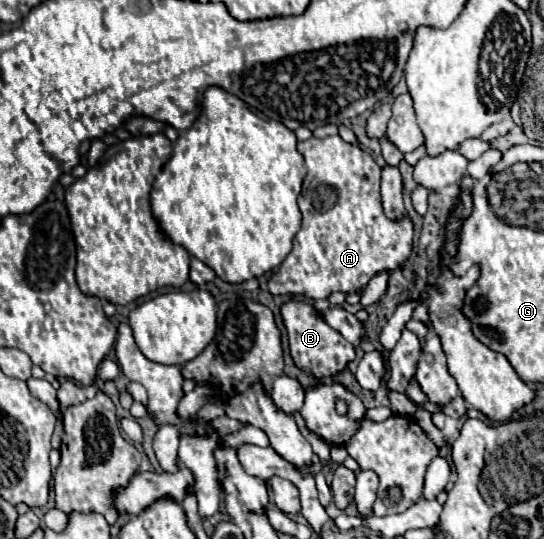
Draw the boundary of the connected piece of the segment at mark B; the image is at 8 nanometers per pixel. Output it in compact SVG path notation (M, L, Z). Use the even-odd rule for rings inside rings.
M290 300L280 306L280 314L282 314L282 322L288 332L292 360L300 370L312 372L312 376L316 376L318 380L324 380L324 378L338 374L342 368L348 366L348 362L352 362L356 358L354 346L350 346L342 338L342 334L338 334L332 326L328 326L328 322L322 318L322 314L312 304Z

